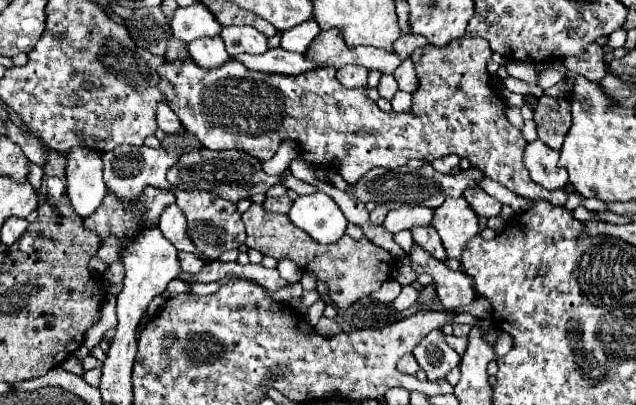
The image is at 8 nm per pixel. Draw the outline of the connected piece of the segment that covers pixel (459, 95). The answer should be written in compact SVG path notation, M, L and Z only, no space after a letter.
M462 36L446 48L436 48L428 44L424 48L416 48L410 58L414 62L420 86L412 96L412 110L404 114L382 112L376 102L368 98L366 88L344 88L336 80L336 70L330 66L300 76L282 76L248 70L238 60L230 60L224 66L204 70L202 66L196 66L196 62L192 62L190 58L184 58L184 62L176 60L164 62L164 66L160 66L160 90L166 96L168 106L180 118L182 126L192 132L208 150L220 152L234 148L248 152L258 160L268 160L276 154L276 148L282 140L292 138L306 150L302 152L306 162L336 170L348 184L356 184L374 166L398 168L404 166L410 158L432 162L436 158L456 154L460 158L468 158L471 166L480 168L484 176L500 182L522 198L546 200L564 206L568 194L562 186L568 182L568 172L564 168L558 168L560 152L548 148L542 140L534 140L526 146L520 130L508 122L506 104L502 102L502 98L496 98L496 94L488 86L486 62L490 58L490 46L484 38Z

